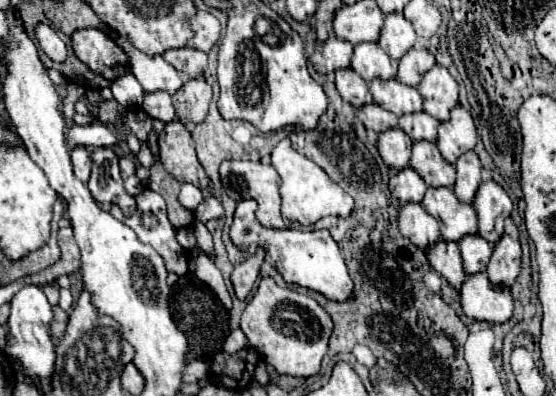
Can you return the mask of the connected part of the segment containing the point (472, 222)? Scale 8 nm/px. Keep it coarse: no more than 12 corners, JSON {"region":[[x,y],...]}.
{"region":[[427,189],[423,209],[441,221],[443,241],[477,233],[473,205],[453,189]]}

